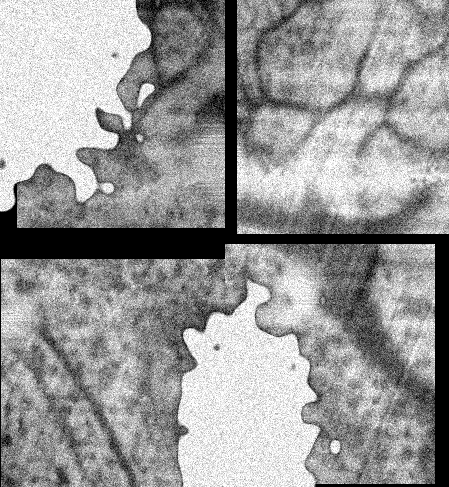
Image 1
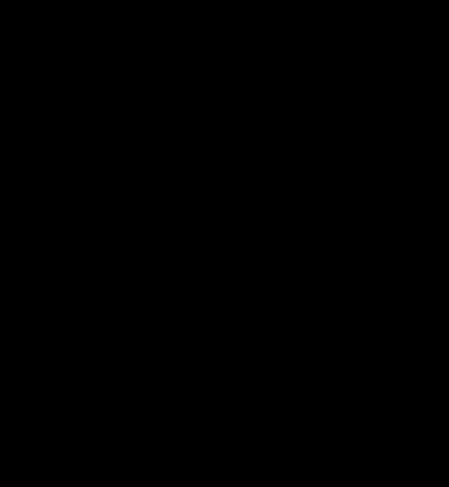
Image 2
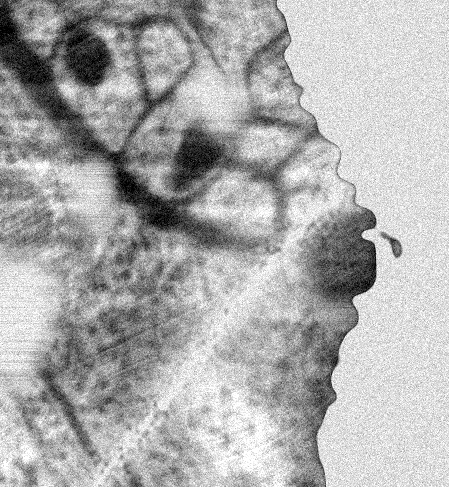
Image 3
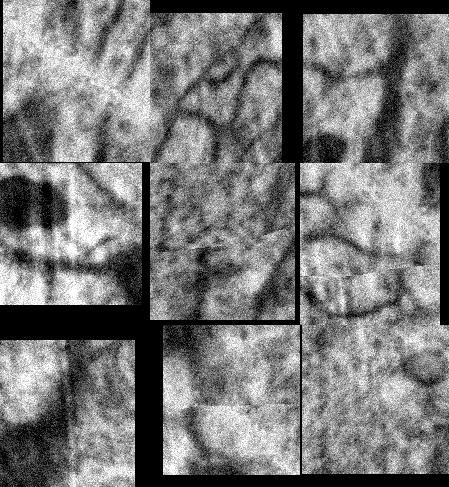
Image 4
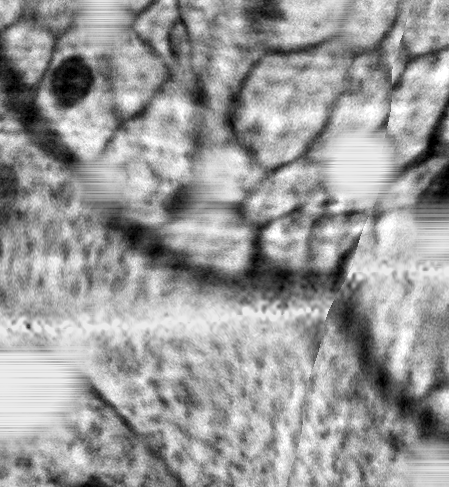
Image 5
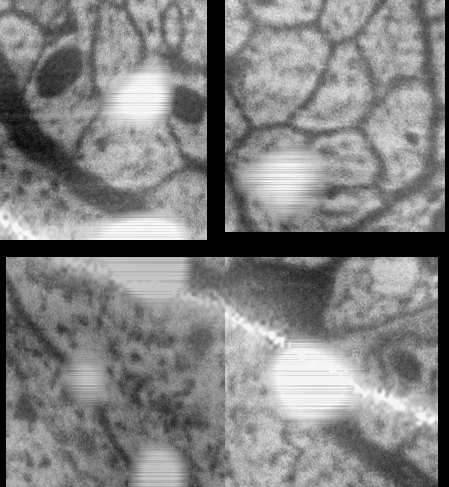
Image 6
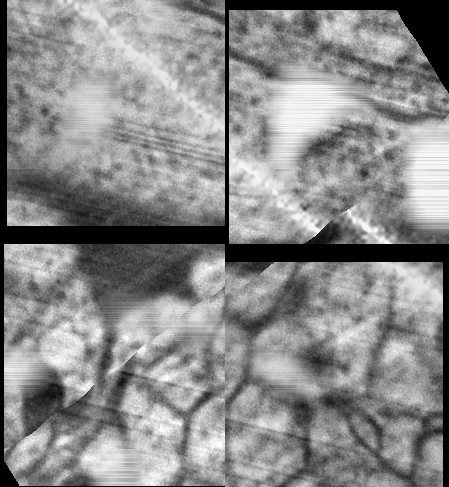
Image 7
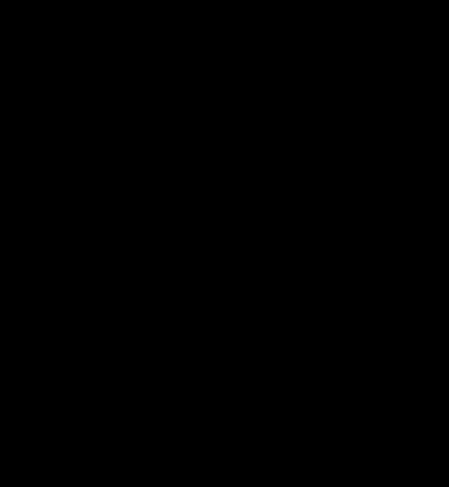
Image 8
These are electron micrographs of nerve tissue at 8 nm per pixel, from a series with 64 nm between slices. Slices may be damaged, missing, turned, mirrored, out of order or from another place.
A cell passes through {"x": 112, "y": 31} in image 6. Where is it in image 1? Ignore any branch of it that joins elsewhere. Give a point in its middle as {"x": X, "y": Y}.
{"x": 181, "y": 35}

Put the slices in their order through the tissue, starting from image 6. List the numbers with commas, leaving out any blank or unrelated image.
6, 7, 5, 4, 3, 1

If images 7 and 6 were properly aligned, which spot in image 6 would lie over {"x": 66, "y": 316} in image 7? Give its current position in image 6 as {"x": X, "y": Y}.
{"x": 369, "y": 295}

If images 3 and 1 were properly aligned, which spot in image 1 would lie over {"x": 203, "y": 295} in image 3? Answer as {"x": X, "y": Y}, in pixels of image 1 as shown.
{"x": 221, "y": 294}

